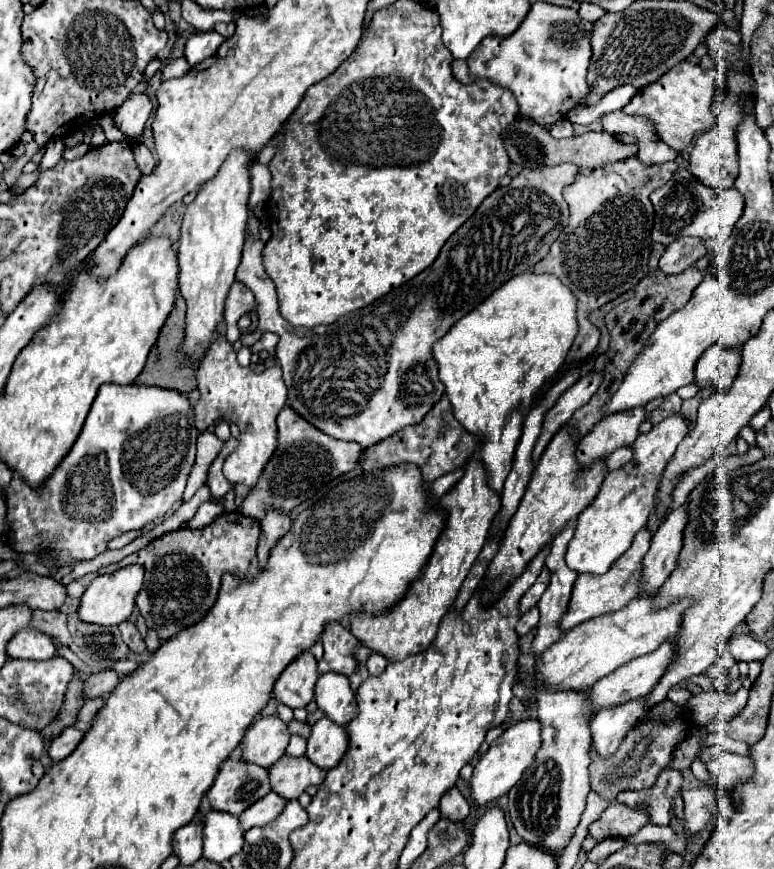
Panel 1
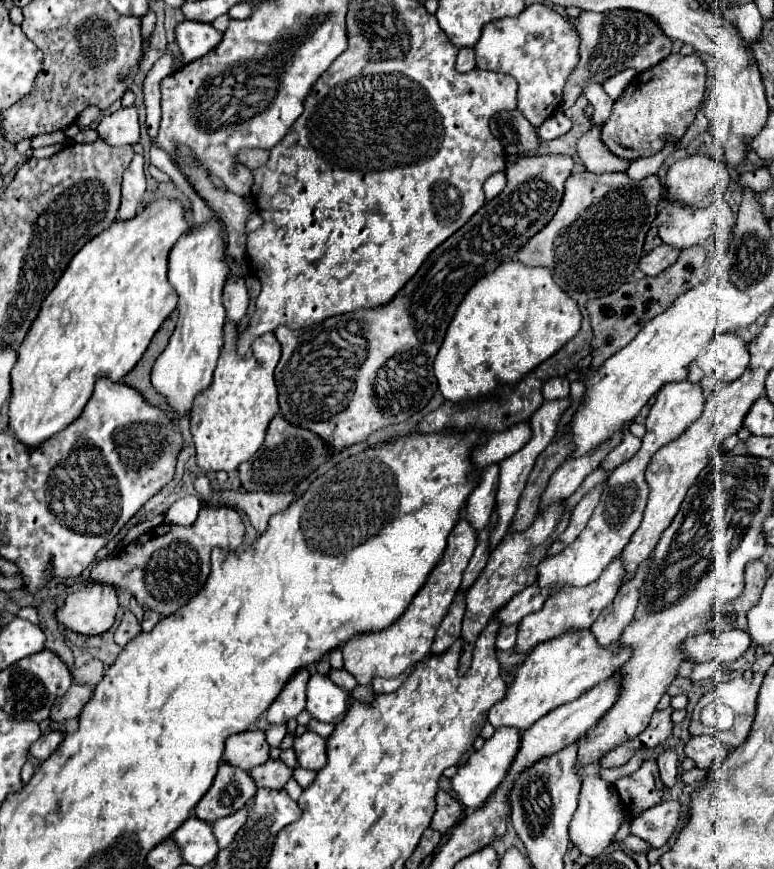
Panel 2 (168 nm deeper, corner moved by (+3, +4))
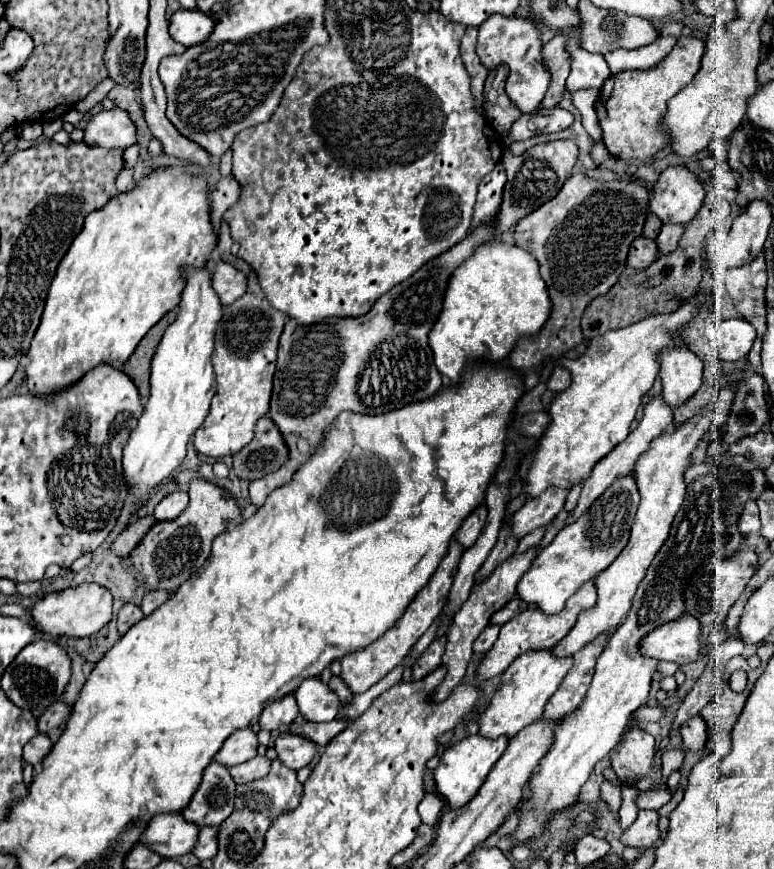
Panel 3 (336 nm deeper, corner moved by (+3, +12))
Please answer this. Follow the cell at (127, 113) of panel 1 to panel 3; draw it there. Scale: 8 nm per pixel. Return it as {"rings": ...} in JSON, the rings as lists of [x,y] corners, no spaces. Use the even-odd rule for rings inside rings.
{"rings":[[[113,108],[91,116],[85,126],[85,144],[101,148],[129,148],[137,142],[135,124],[125,110]]]}

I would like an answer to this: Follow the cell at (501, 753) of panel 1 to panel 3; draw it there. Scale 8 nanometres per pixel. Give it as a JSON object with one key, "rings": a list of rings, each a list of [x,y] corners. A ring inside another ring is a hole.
{"rings":[[[475,734],[475,736],[467,736],[461,742],[449,746],[441,754],[439,766],[433,770],[433,780],[435,780],[437,794],[445,800],[445,804],[449,808],[461,808],[477,794],[483,780],[487,778],[487,774],[491,772],[495,762],[501,758],[501,754],[505,752],[507,744],[509,744],[509,740],[505,736],[491,740],[491,738],[483,738],[483,736]]]}

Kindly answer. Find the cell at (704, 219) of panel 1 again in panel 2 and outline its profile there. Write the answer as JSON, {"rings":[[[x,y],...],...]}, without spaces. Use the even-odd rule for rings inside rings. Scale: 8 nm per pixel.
{"rings":[[[663,190],[661,206],[659,206],[659,214],[657,214],[657,228],[659,228],[661,240],[669,246],[691,248],[697,244],[705,244],[711,234],[719,234],[719,236],[727,238],[733,224],[735,224],[735,214],[725,200],[713,200],[707,208],[693,208],[693,206],[683,208],[681,202],[665,200],[665,190]]]}

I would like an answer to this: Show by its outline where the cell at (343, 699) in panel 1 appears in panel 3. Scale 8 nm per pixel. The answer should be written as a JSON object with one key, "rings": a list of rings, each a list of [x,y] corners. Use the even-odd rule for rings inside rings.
{"rings":[[[319,678],[301,682],[293,696],[297,700],[299,714],[307,722],[331,722],[339,714],[337,696]]]}

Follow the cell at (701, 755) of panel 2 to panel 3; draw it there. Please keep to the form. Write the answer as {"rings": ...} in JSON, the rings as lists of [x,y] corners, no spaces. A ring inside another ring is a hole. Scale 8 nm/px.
{"rings":[[[693,716],[689,720],[685,720],[679,728],[683,744],[689,750],[705,750],[707,746],[707,724],[701,716]]]}

